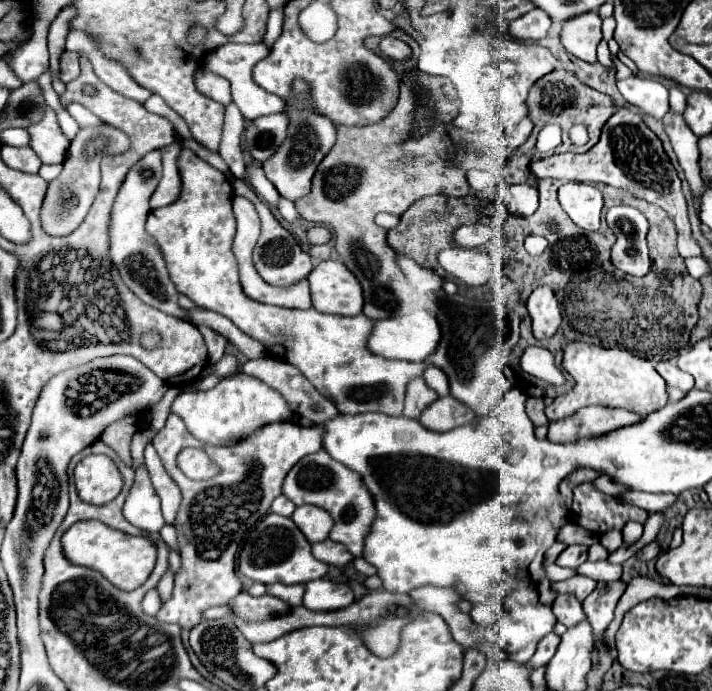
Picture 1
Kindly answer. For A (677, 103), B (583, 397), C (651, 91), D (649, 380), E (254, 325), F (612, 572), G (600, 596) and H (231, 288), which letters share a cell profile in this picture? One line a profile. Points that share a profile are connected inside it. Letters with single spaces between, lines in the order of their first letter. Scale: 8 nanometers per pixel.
A
B D
C
E H
F
G

